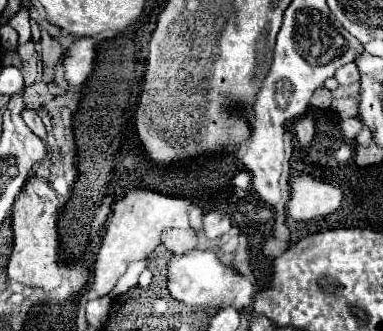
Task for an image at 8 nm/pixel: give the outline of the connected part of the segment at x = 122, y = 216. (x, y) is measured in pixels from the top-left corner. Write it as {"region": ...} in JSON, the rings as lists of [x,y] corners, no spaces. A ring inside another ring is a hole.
{"region":[[[129,190],[125,198],[113,206],[113,212],[107,220],[107,232],[95,260],[93,278],[87,286],[89,300],[109,294],[131,262],[149,256],[159,246],[159,236],[165,228],[189,228],[189,208],[191,200],[187,198],[165,196],[151,190]]]}

